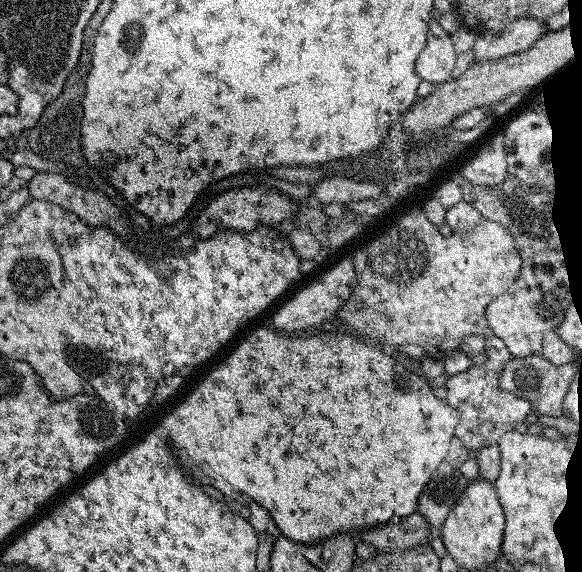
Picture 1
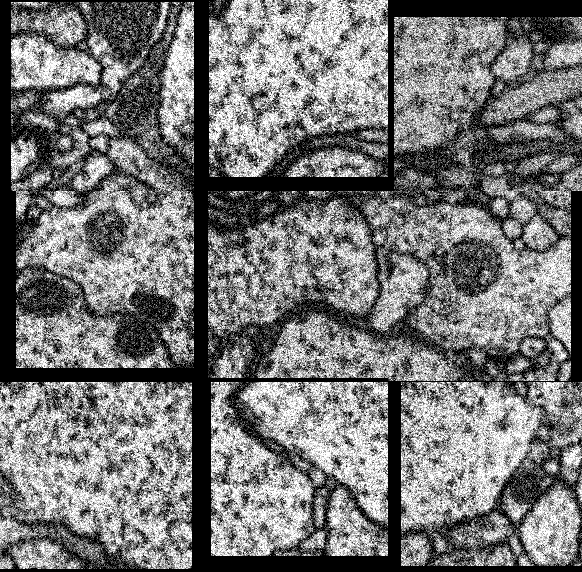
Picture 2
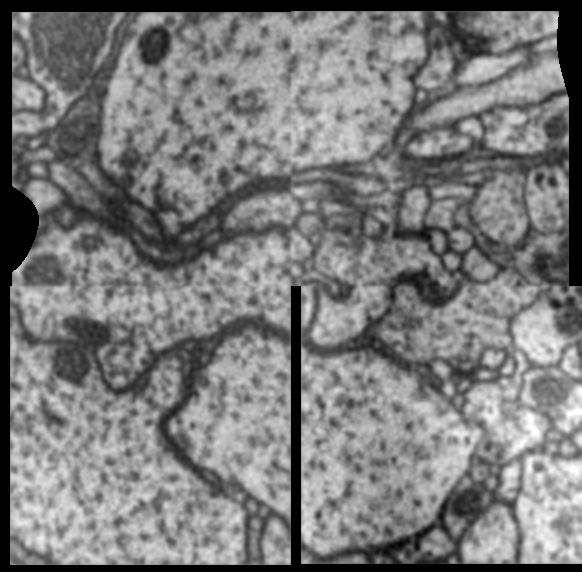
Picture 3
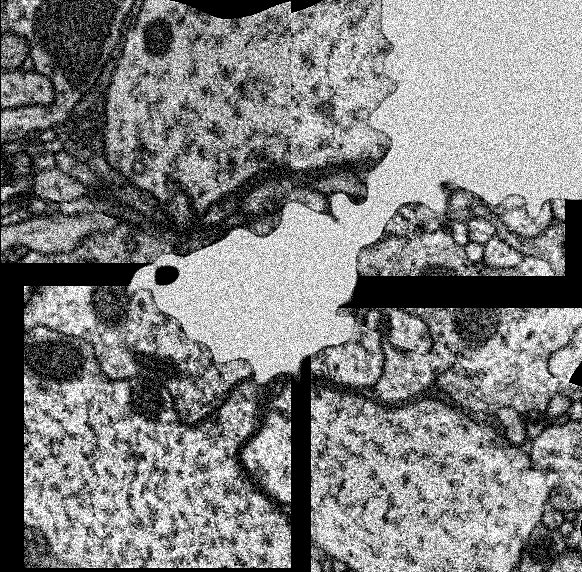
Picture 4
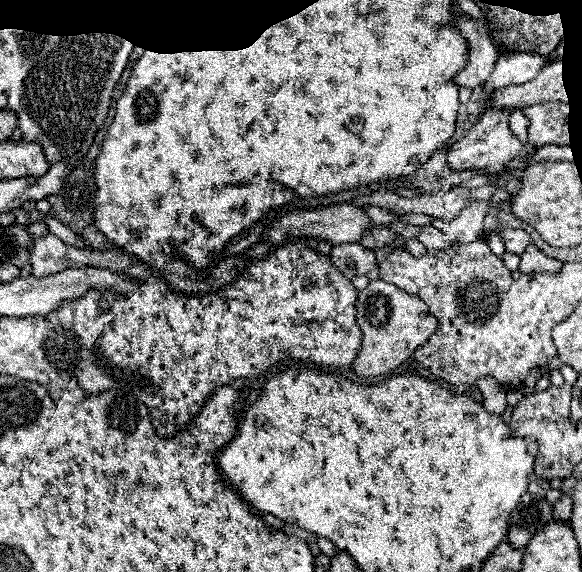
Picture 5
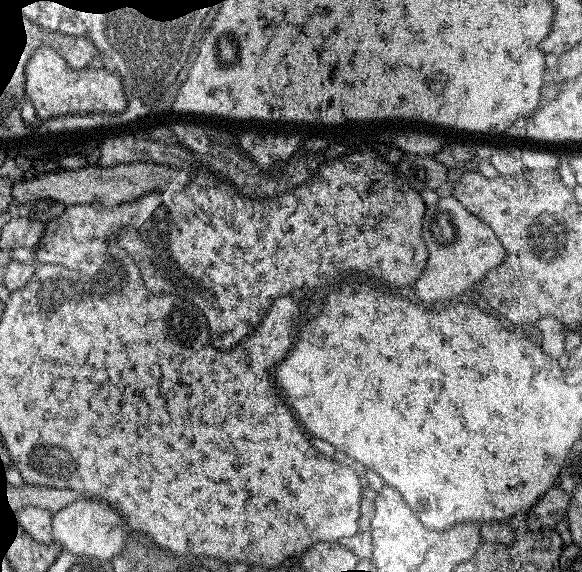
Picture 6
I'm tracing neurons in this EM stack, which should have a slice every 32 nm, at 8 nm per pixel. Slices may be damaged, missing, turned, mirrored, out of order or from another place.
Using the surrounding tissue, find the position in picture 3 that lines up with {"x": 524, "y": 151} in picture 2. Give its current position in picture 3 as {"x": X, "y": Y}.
{"x": 446, "y": 163}

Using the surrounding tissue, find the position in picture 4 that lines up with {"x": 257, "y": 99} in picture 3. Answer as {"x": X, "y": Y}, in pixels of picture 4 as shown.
{"x": 265, "y": 84}

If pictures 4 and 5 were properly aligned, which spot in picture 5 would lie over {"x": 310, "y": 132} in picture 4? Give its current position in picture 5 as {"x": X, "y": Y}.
{"x": 342, "y": 149}

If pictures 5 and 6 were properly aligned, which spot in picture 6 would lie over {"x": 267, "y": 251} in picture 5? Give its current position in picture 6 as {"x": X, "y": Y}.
{"x": 339, "y": 154}

